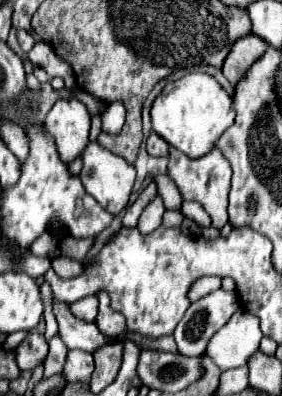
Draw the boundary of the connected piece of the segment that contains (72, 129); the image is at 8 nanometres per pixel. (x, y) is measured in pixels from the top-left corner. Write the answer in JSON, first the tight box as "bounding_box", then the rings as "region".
{"bounding_box":[45,98,89,164],"region":[[[59,98],[47,114],[45,134],[51,134],[65,164],[71,164],[89,144],[89,112],[77,98]]]}

